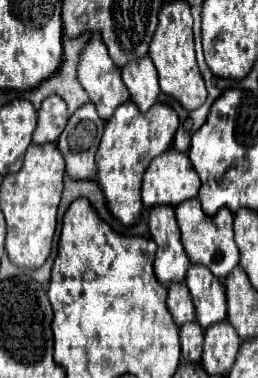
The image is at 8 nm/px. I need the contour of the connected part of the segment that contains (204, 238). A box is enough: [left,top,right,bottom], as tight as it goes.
[176,199,238,279]

